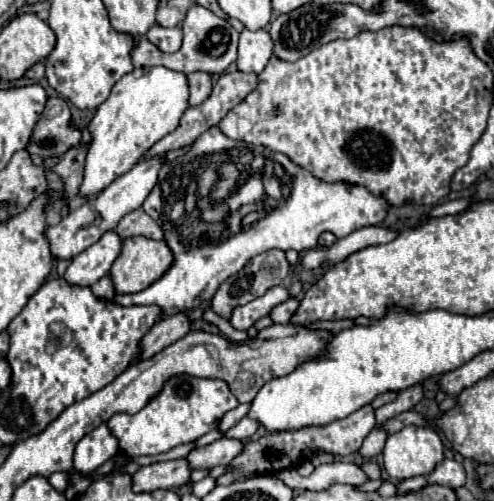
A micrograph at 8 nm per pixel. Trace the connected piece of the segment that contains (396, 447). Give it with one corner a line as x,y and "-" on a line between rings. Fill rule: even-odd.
412,425
388,435
382,453
386,473
396,481
404,481
416,475
430,475
444,459
444,445
434,429

